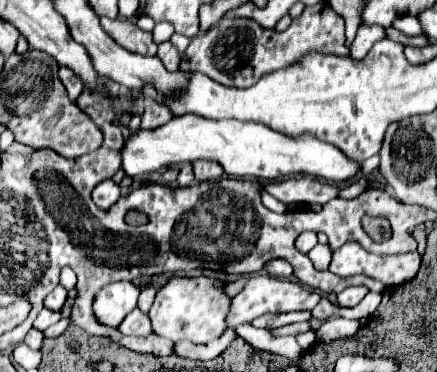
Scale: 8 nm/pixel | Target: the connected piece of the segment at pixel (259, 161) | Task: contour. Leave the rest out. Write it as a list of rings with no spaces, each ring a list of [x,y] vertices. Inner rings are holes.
[[[192,113],[174,117],[166,125],[152,131],[134,131],[122,149],[122,167],[130,177],[154,173],[174,163],[194,163],[202,159],[222,165],[228,177],[254,177],[264,181],[278,181],[296,173],[306,173],[312,177],[322,177],[328,183],[344,183],[362,167],[358,161],[352,161],[340,149],[336,149],[336,145],[328,145],[308,133],[288,137],[262,123],[244,123],[236,119],[212,121]]]

